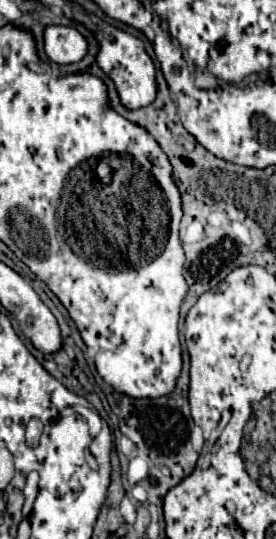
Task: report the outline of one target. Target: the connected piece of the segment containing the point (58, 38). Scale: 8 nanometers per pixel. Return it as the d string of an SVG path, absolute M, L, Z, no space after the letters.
M46 26L44 28L44 54L50 62L72 64L80 62L86 54L86 40L78 30L68 26Z

